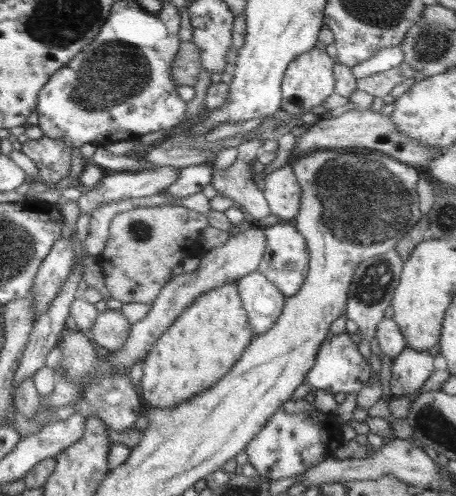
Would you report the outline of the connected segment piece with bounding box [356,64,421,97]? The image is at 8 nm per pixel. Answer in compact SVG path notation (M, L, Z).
M408 64L398 65L397 68L356 79L358 90L367 92L373 97L384 97L391 94L392 88L409 78L421 77L421 72Z

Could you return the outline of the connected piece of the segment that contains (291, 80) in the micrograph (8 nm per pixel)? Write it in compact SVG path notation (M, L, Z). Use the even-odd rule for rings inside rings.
M314 48L311 52L299 55L288 64L281 82L281 110L293 116L301 116L310 109L321 106L334 92L336 79L333 73L334 62L325 50Z

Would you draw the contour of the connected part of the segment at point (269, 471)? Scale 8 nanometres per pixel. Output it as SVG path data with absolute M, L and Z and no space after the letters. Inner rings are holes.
M310 398L286 401L246 445L248 462L268 480L302 475L308 468L334 456L334 450L343 441L334 414L318 410Z

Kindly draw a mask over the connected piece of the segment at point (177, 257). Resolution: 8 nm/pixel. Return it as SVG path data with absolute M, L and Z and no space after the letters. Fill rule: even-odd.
M164 204L118 213L110 223L106 246L98 256L110 297L123 304L152 304L173 276L172 269L181 266L184 258L191 257L190 248L200 246L200 232L208 226L207 215L184 206Z

